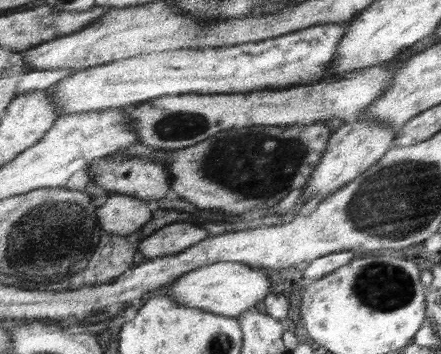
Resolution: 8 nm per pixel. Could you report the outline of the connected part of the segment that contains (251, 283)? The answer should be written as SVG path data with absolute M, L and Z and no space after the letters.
M216 262L188 272L162 293L172 295L180 304L204 309L225 317L238 317L262 303L270 292L268 278L258 269L241 262Z

